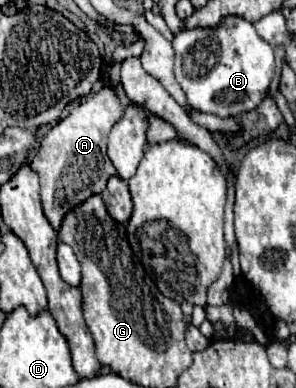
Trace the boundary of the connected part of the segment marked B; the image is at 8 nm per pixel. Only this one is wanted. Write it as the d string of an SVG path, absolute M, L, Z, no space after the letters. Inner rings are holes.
M226 17L214 29L188 29L174 35L174 75L196 111L212 113L222 119L256 109L274 77L274 51L258 37L252 23L242 17Z

